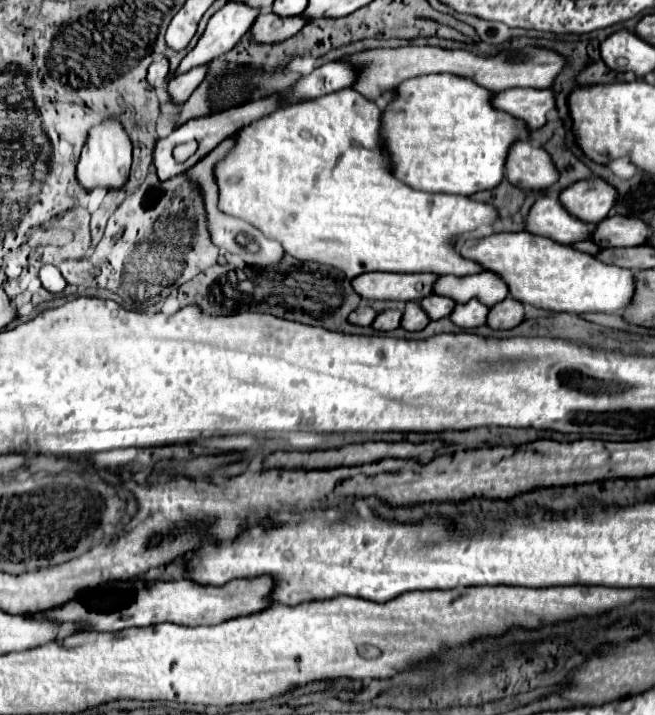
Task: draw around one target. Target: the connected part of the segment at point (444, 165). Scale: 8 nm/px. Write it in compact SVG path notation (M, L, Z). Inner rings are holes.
M441 73L423 75L403 81L393 99L381 111L381 139L385 139L385 149L389 151L389 167L403 183L419 191L433 193L457 193L473 195L477 191L493 189L505 177L505 157L513 141L525 139L525 123L491 107L493 91L479 87L471 79Z

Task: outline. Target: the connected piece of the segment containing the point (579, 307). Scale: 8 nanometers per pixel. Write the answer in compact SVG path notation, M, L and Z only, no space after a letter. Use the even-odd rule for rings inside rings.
M493 233L483 239L465 239L461 257L481 263L485 271L501 275L509 287L509 295L521 303L545 311L565 313L617 313L633 299L633 271L615 265L605 265L593 255L575 251L569 245L559 245L547 237L521 233Z

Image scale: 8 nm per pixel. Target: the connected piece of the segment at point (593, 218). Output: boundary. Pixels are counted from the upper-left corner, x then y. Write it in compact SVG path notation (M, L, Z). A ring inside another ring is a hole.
M591 179L571 183L561 191L559 199L569 207L569 211L573 211L573 215L577 215L577 219L585 219L595 225L605 219L609 209L615 205L617 191L603 179Z

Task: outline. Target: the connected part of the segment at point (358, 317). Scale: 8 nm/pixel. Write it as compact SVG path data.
M361 305L357 311L353 311L353 313L349 315L349 321L351 321L353 325L367 327L367 325L371 325L371 323L373 323L375 315L377 315L377 313L375 313L371 307L365 307L365 305Z

